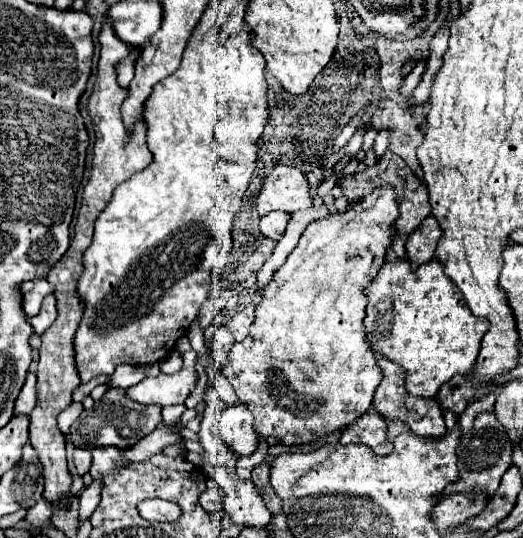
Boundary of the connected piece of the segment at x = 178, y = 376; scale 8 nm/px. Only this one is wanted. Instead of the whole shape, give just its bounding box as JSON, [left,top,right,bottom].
[128,350,198,406]

